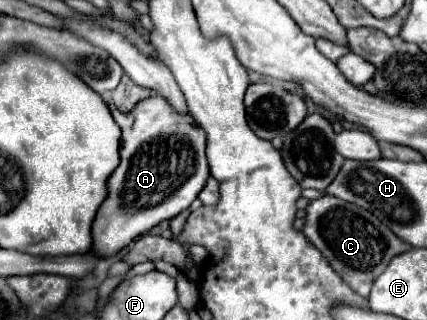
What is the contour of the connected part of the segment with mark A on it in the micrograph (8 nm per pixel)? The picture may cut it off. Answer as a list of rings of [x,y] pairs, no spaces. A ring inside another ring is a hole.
[[[150,96],[142,102],[138,102],[136,108],[128,114],[118,112],[112,104],[110,104],[110,110],[112,110],[116,124],[122,130],[120,166],[108,178],[108,184],[106,184],[108,196],[100,204],[96,218],[94,218],[94,224],[92,224],[90,254],[98,256],[98,258],[108,258],[108,256],[118,254],[132,240],[146,234],[156,224],[160,224],[164,220],[172,220],[174,216],[178,216],[184,208],[188,208],[192,204],[192,200],[204,188],[206,178],[210,176],[208,162],[204,156],[206,136],[204,136],[202,128],[190,116],[182,116],[182,114],[172,112],[170,104],[166,104],[166,100],[162,100],[162,96]]]

